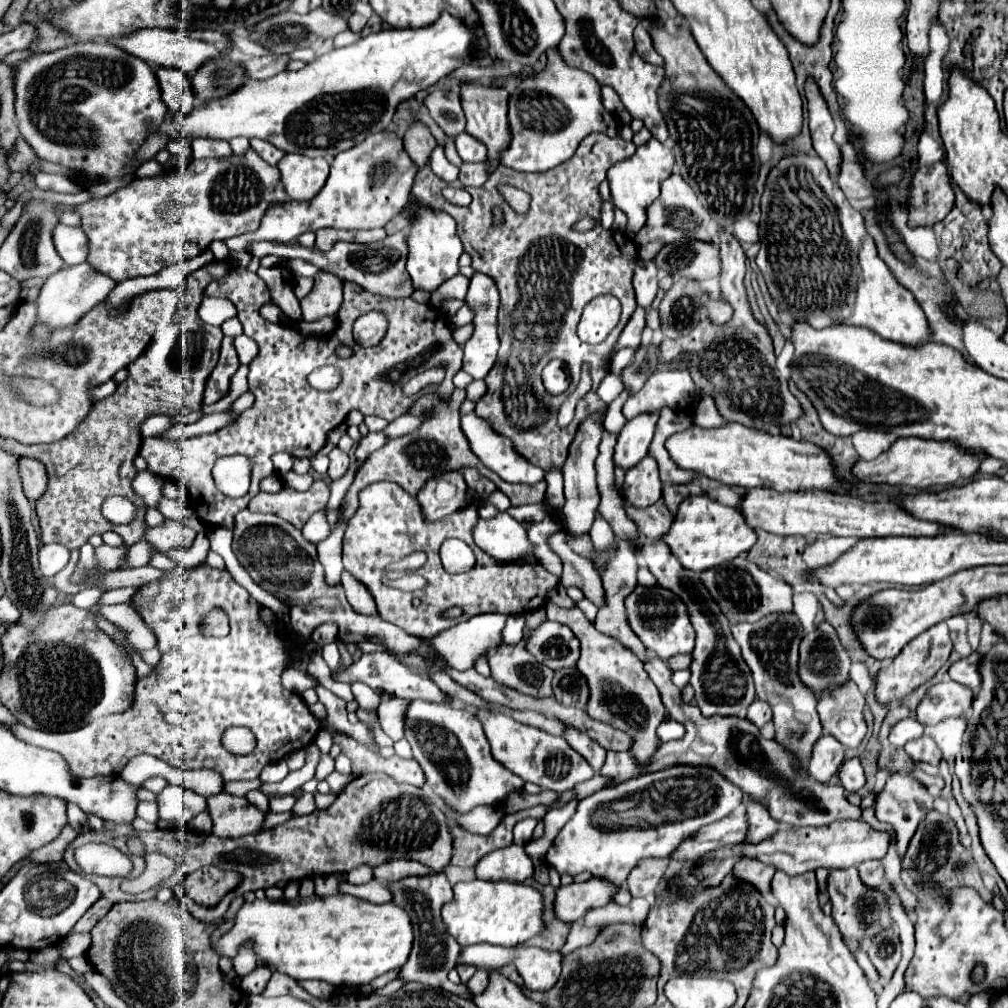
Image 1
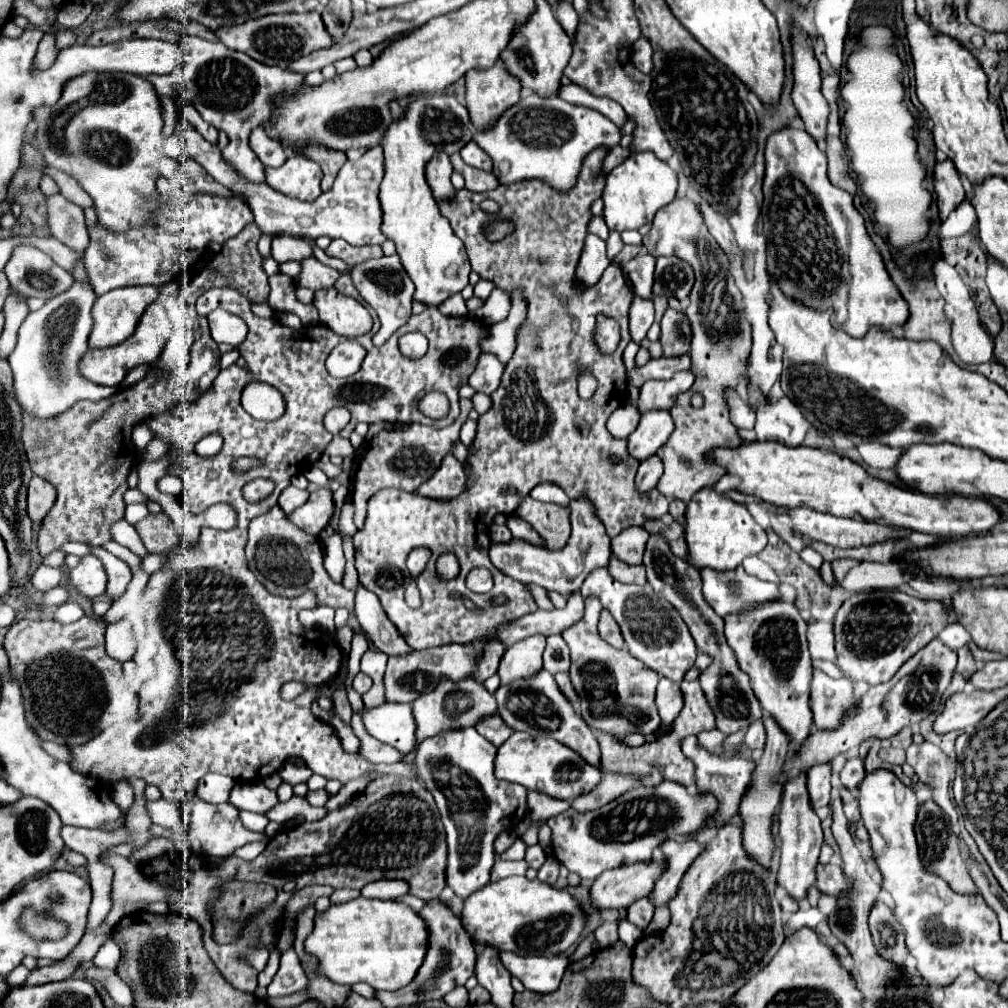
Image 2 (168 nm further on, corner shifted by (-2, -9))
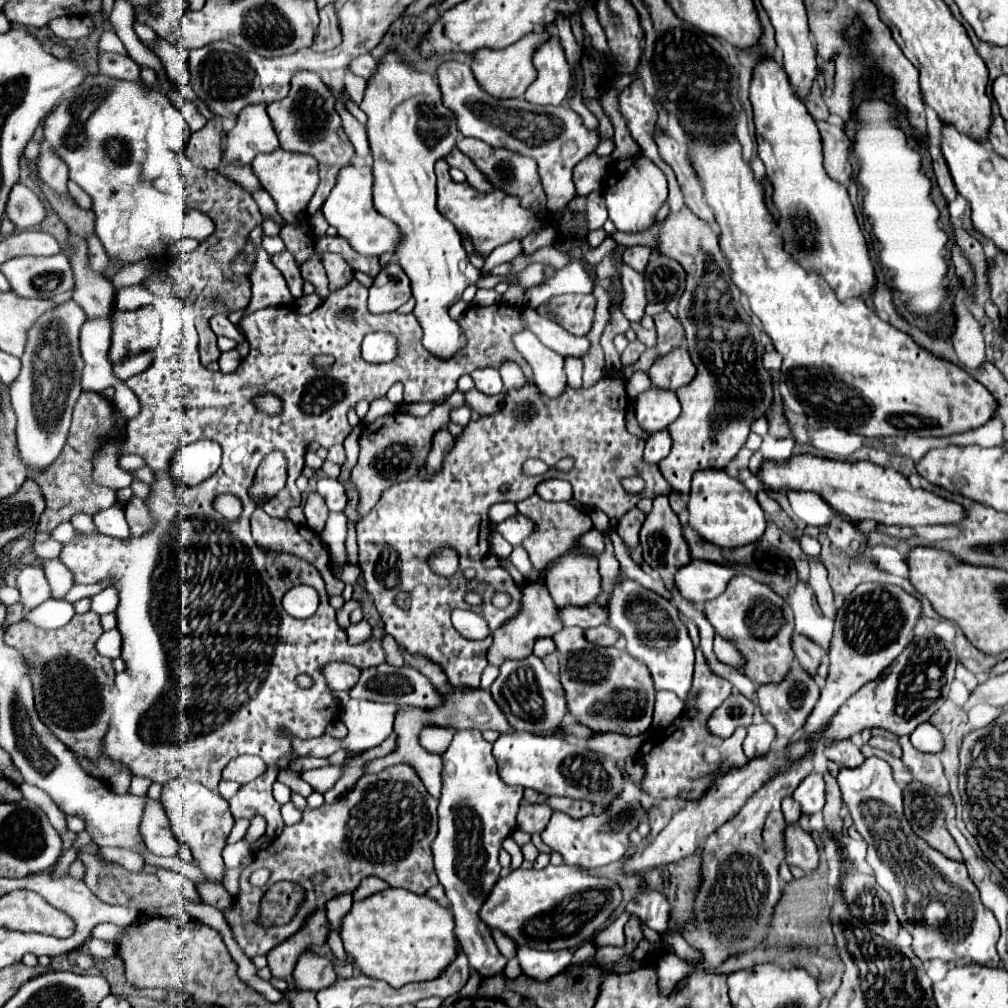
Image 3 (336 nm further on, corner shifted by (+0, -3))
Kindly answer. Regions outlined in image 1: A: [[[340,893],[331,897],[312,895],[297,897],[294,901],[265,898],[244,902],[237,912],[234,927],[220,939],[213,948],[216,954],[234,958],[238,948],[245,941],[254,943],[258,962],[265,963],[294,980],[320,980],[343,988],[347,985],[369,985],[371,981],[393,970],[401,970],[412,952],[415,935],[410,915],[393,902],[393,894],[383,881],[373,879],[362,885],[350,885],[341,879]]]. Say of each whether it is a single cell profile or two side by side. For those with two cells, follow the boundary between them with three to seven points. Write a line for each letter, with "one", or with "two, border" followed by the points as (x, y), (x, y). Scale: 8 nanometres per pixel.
A: two, border (340, 892), (354, 894), (360, 898), (377, 903), (392, 902)

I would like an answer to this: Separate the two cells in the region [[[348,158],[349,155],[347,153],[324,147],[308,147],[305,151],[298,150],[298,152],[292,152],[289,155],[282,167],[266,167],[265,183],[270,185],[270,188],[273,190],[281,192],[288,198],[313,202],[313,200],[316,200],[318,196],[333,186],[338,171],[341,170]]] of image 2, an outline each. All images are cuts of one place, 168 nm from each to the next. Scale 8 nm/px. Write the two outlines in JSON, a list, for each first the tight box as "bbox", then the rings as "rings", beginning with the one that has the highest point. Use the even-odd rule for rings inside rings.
[{"bbox":[298,147,349,192],"rings":[[[308,147],[305,151],[298,150],[298,153],[306,156],[306,158],[310,158],[310,160],[314,160],[322,167],[324,177],[321,187],[323,192],[328,191],[333,186],[338,171],[341,170],[343,164],[349,158],[347,153],[324,147]]]},{"bbox":[265,152,323,202],"rings":[[[292,152],[282,167],[266,167],[265,175],[265,183],[288,198],[313,202],[323,193],[322,167],[298,152]]]}]

